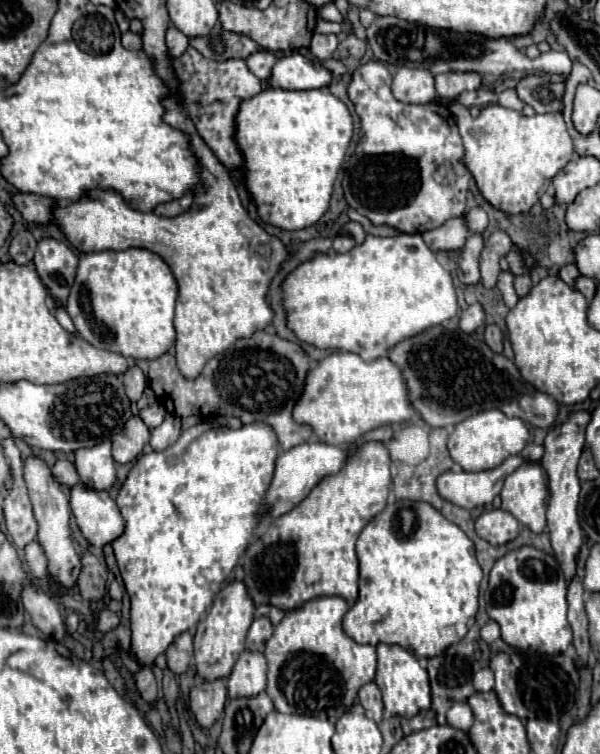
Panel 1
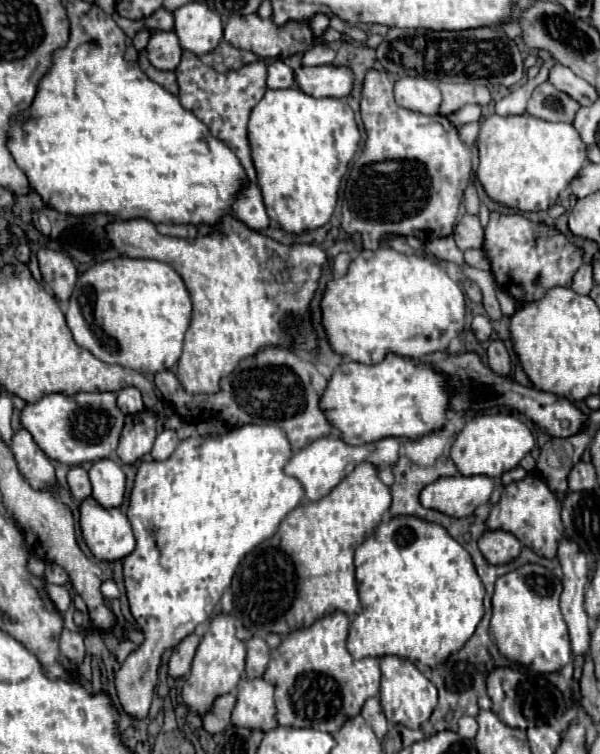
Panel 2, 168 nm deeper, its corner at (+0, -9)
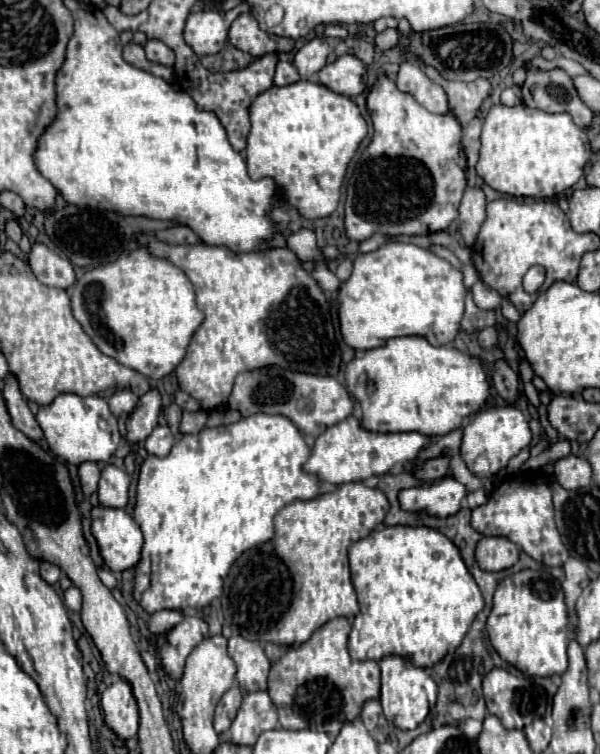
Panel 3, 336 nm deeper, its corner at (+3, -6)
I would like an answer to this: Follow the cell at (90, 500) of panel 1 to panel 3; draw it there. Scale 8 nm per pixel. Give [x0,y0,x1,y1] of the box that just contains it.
[92,506,142,572]

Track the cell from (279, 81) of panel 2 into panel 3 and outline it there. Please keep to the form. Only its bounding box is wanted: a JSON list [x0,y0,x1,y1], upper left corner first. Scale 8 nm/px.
[274,58,300,86]

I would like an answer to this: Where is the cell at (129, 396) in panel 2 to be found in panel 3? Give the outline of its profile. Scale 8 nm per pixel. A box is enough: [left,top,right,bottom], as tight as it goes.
[108,390,138,418]

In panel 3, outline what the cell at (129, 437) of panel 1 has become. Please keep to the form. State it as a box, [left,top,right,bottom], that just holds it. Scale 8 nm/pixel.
[126,390,162,446]

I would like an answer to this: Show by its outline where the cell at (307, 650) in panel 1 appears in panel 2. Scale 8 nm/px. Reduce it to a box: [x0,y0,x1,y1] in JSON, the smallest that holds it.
[263,611,379,733]

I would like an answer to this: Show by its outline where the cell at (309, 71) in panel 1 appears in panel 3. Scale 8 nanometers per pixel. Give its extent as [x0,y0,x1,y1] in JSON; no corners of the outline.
[318,56,364,96]

